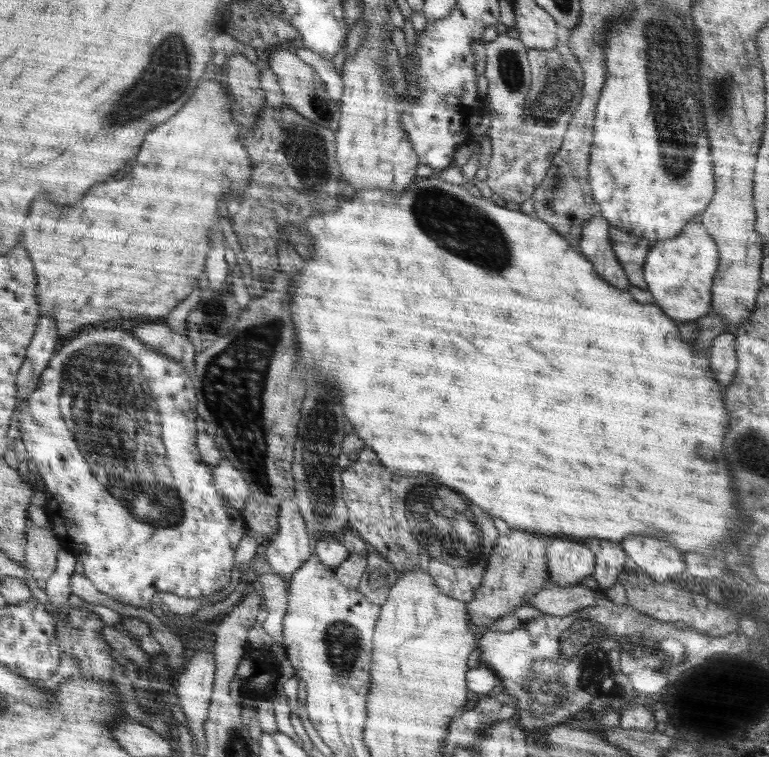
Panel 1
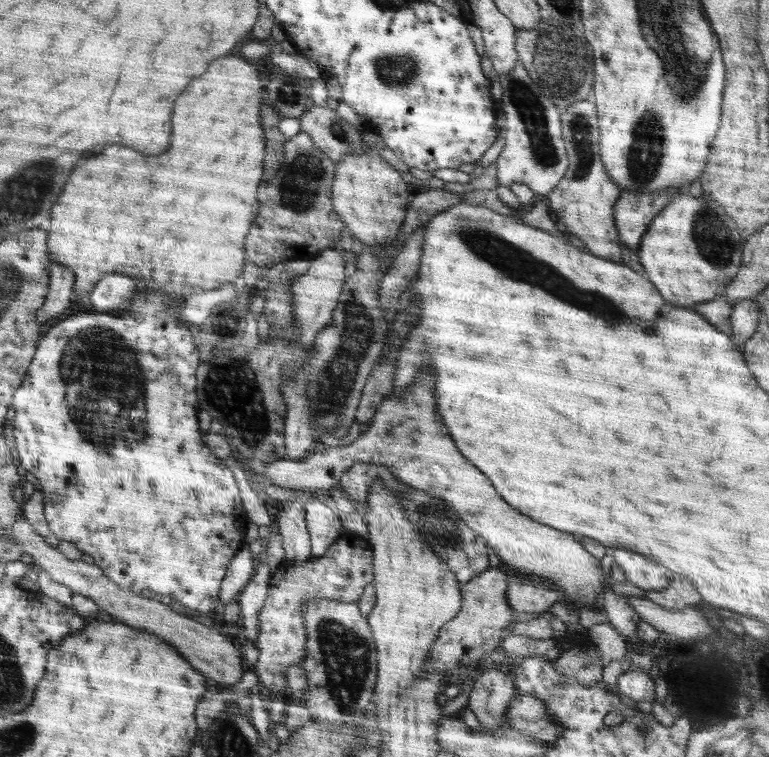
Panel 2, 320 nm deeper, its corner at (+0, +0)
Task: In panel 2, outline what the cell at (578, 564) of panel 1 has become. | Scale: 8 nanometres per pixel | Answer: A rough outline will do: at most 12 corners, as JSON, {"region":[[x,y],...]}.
{"region":[[510,574],[515,613],[544,614],[560,598],[549,583]]}

